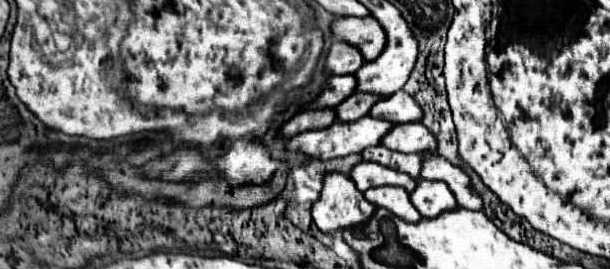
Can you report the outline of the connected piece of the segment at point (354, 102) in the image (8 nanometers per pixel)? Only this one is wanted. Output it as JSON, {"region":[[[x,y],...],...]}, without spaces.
{"region":[[[355,93],[349,99],[345,99],[339,107],[337,107],[337,119],[339,121],[355,121],[361,119],[365,115],[369,115],[371,107],[375,103],[379,103],[381,99],[385,99],[387,95],[375,95],[375,93]]]}

